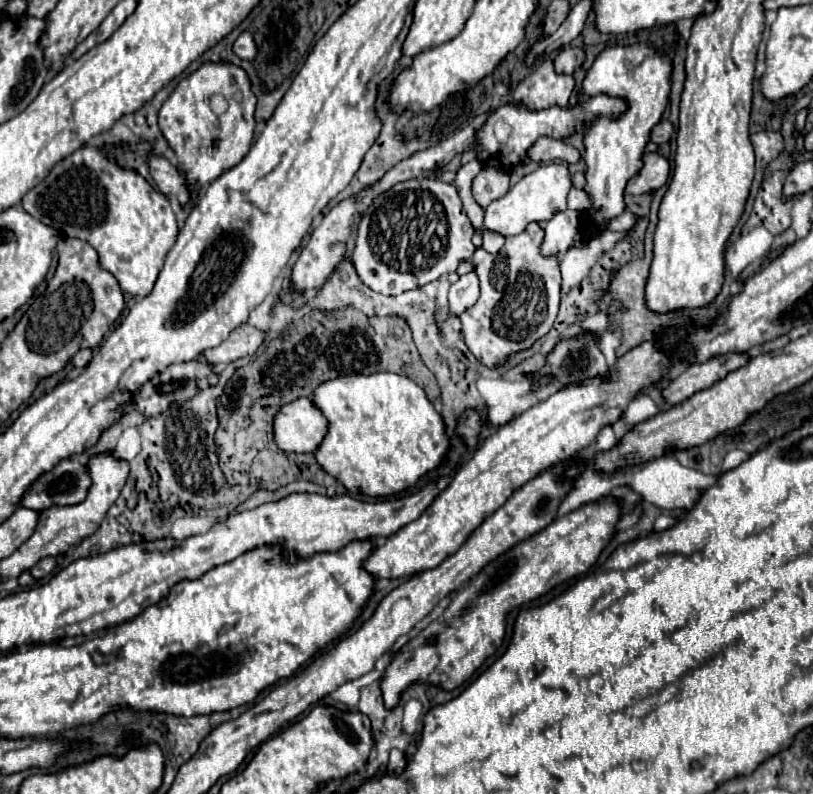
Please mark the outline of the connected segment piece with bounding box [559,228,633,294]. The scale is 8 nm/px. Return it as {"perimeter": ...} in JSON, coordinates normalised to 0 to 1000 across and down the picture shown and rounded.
{"perimeter":[[[779,287],[766,292],[766,295],[756,295],[756,292],[744,292],[737,300],[729,300],[727,305],[717,307],[715,312],[702,312],[700,317],[695,317],[688,330],[690,330],[690,348],[692,348],[692,370],[697,370],[705,360],[712,360],[712,355],[717,350],[722,350],[727,335],[734,330],[734,325],[739,322],[739,317],[752,315],[759,302],[768,302],[771,296],[779,292]]]}

